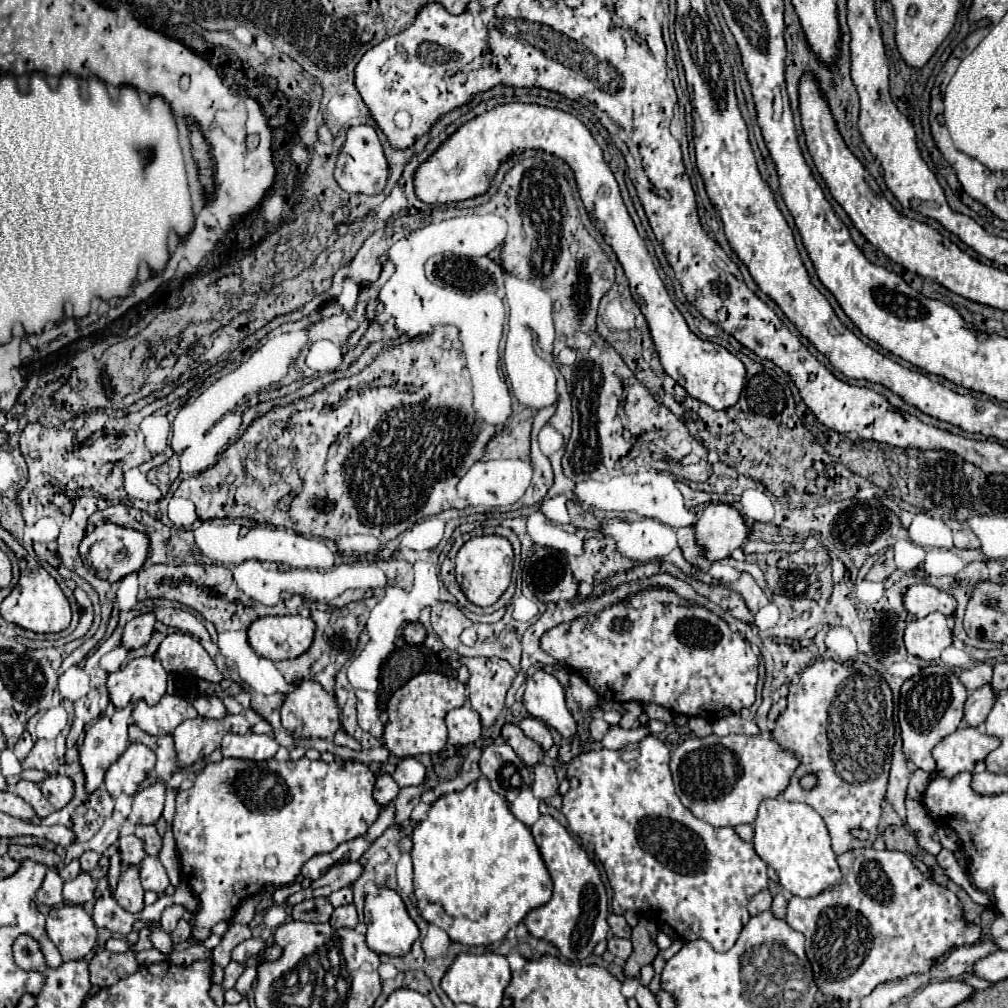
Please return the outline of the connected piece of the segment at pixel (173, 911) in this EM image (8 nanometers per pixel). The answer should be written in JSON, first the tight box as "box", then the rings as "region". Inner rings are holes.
{"box":[159,905,185,933],"region":[[[179,905],[165,907],[165,911],[161,913],[161,919],[159,919],[161,929],[163,929],[163,931],[167,931],[167,933],[171,933],[171,931],[175,929],[177,921],[183,917],[183,913],[185,913],[185,909],[183,909],[183,907],[179,907]]]}

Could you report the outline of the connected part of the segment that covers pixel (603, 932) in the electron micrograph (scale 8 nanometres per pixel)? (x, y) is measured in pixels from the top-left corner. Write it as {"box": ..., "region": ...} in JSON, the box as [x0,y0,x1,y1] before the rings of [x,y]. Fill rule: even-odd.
{"box":[525,815,609,961],"region":[[[541,815],[539,821],[531,827],[531,833],[535,837],[535,843],[543,855],[543,861],[551,873],[551,879],[553,879],[553,897],[537,907],[537,909],[531,909],[525,917],[525,925],[529,929],[529,933],[533,937],[539,937],[539,939],[545,939],[549,943],[553,943],[555,947],[559,947],[561,955],[569,961],[581,961],[585,957],[589,957],[595,949],[595,945],[607,937],[609,933],[609,925],[607,925],[607,891],[605,891],[605,885],[601,881],[601,875],[599,875],[599,869],[595,867],[595,863],[589,859],[589,855],[585,853],[585,849],[569,835],[569,831],[557,821],[553,819],[551,815]]]}

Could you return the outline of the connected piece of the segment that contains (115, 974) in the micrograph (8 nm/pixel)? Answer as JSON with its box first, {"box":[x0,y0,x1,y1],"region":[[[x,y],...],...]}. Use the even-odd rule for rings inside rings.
{"box":[89,949,139,987],"region":[[[103,949],[89,959],[89,977],[95,987],[109,987],[121,981],[123,977],[135,973],[137,967],[139,963],[131,951],[111,953]]]}

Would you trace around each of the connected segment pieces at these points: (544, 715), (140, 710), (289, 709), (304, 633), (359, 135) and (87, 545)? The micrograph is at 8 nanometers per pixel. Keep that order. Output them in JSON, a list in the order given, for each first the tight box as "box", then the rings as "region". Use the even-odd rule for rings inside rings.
[{"box":[523,671,575,737],"region":[[[545,671],[529,675],[525,681],[523,705],[529,711],[529,715],[545,721],[563,737],[575,735],[575,719],[571,717],[565,705],[563,685],[553,675]]]},{"box":[133,695,197,735],"region":[[[163,695],[161,701],[149,707],[143,699],[135,703],[133,721],[149,735],[169,735],[181,721],[197,717],[193,705],[177,695]]]},{"box":[281,679,341,737],"region":[[[301,679],[293,685],[293,691],[285,695],[281,707],[281,723],[295,737],[333,737],[341,727],[341,709],[333,693],[325,691],[321,683],[313,679]]]},{"box":[249,615,315,661],"region":[[[285,615],[285,617],[261,617],[249,631],[249,645],[261,657],[271,661],[295,659],[313,643],[315,623],[311,617]]]},{"box":[335,125,389,195],"region":[[[359,125],[351,127],[347,131],[347,139],[339,151],[337,163],[335,163],[335,179],[341,189],[347,193],[367,193],[367,195],[377,195],[383,191],[385,181],[387,181],[389,169],[387,161],[383,155],[383,147],[379,143],[379,137],[373,127],[369,125]]]},{"box":[79,523,149,581],"region":[[[105,523],[97,527],[95,531],[87,533],[79,545],[81,559],[85,567],[91,567],[91,571],[105,581],[121,581],[129,573],[135,573],[143,567],[149,551],[149,537],[145,533],[139,533],[135,529],[127,529],[115,523]]]}]

